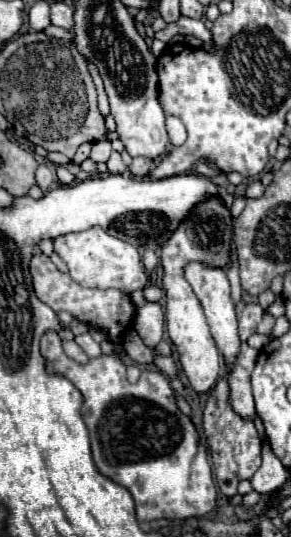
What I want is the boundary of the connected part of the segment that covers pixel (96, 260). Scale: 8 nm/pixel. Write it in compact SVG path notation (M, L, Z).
M93 226L85 232L71 232L57 236L55 252L69 266L69 276L85 288L101 288L101 290L113 288L131 296L135 290L141 290L147 282L147 272L143 268L137 248L115 236L109 236L99 226Z

